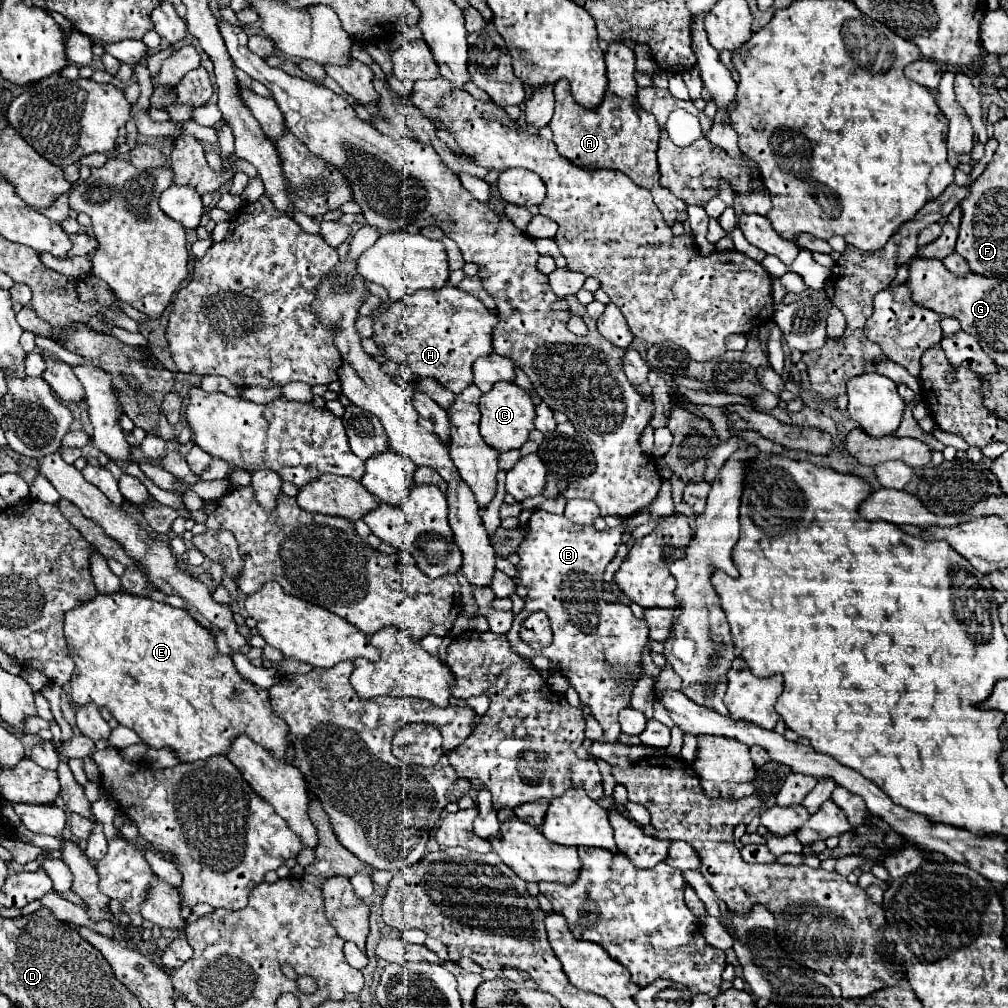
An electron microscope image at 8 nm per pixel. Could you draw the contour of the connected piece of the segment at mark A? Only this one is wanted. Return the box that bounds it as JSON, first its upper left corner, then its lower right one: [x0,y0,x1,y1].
[549,42,687,226]

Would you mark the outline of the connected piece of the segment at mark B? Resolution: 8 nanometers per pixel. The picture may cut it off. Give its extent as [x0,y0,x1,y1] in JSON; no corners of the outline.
[507,510,649,768]

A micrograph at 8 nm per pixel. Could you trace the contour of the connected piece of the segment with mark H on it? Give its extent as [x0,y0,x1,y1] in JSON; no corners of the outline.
[373,284,497,394]

